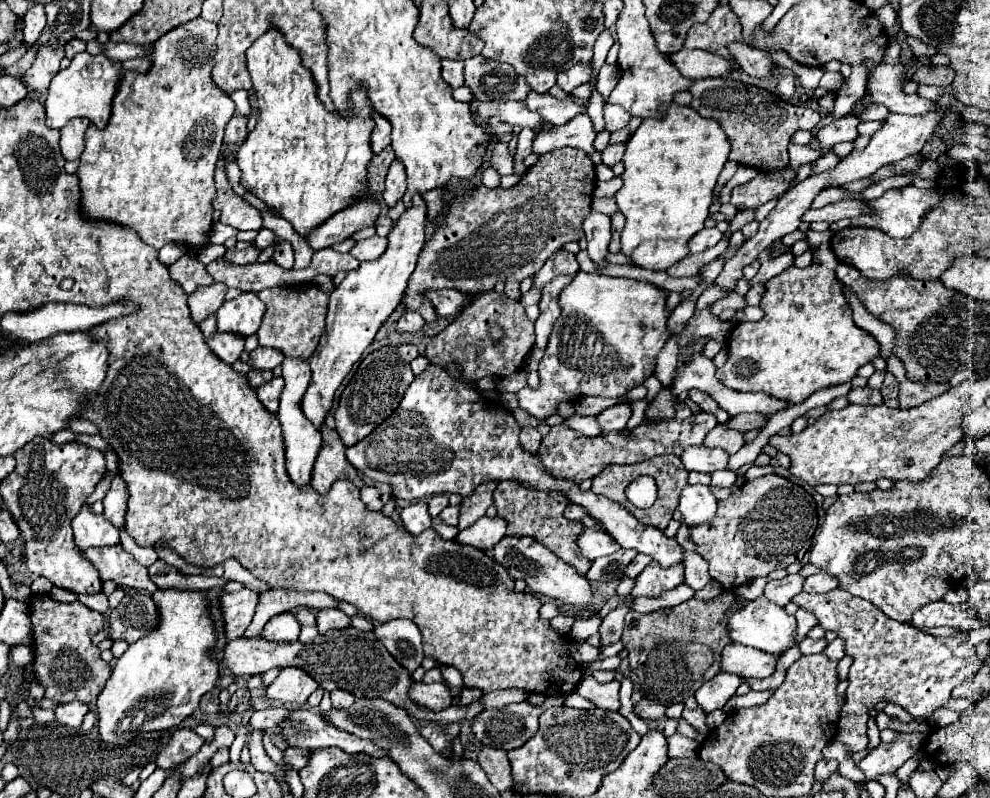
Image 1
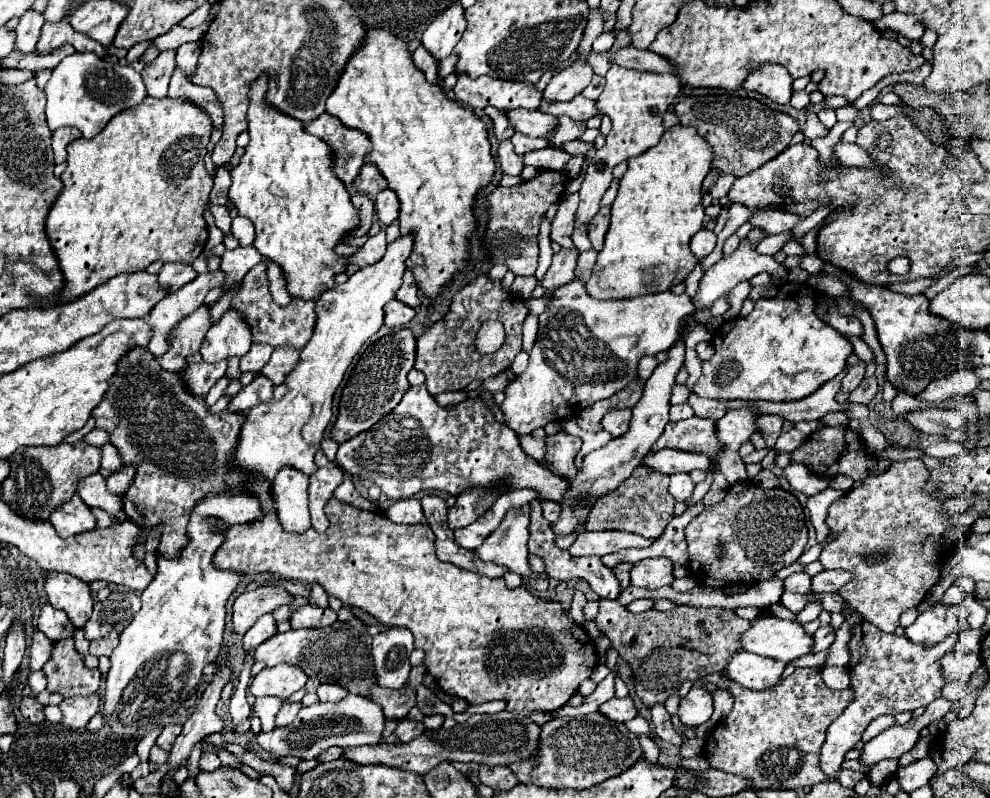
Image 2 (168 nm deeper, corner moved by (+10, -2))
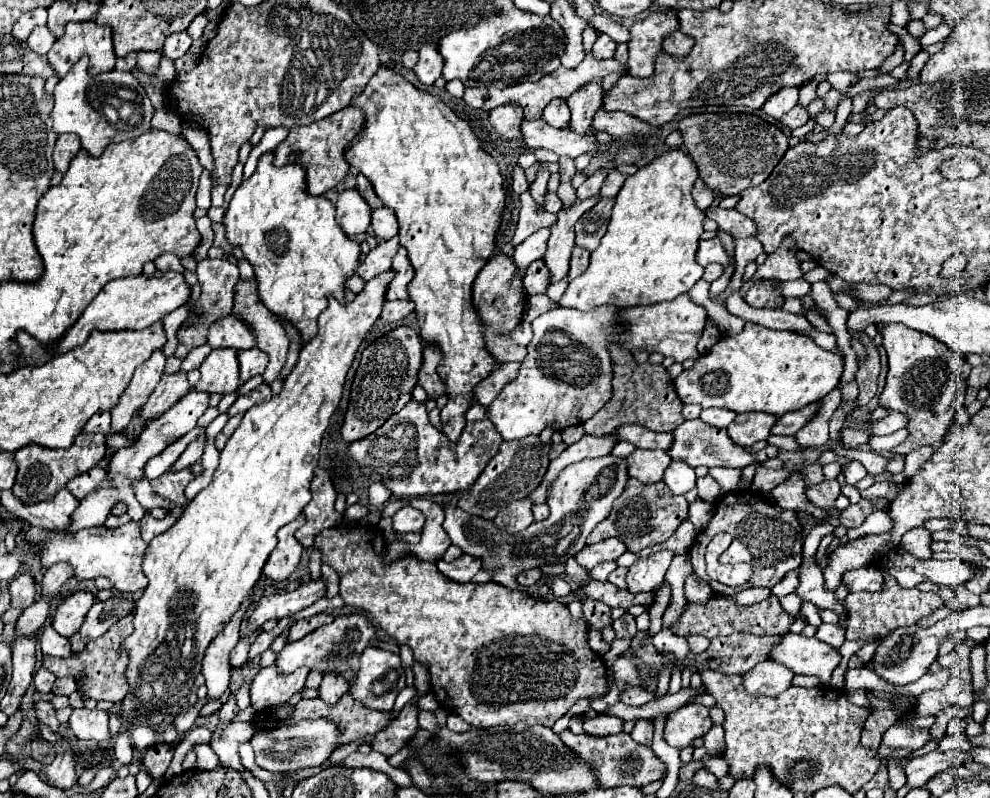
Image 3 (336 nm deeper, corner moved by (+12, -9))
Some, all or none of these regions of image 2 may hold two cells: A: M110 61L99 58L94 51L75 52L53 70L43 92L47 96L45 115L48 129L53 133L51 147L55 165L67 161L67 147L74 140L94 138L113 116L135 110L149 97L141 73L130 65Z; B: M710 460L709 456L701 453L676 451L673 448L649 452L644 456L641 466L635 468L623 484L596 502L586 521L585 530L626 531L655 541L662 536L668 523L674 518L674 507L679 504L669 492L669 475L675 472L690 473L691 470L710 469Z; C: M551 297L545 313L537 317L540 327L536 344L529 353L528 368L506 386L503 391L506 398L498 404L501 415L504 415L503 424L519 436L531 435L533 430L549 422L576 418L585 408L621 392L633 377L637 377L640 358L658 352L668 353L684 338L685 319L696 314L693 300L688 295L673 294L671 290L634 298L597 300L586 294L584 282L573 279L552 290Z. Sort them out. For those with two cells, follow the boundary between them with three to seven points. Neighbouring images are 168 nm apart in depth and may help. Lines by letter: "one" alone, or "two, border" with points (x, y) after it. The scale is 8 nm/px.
A: two, border (53, 133), (59, 127), (73, 126), (82, 136)
B: two, border (641, 465), (655, 470), (668, 475)
C: one

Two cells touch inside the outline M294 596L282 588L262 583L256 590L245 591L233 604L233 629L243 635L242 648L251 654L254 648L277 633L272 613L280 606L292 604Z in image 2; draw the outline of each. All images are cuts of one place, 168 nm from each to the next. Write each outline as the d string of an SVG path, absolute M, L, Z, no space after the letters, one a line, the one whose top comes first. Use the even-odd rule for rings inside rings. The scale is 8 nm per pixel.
M262 583L256 590L246 590L233 604L233 629L243 635L262 615L274 612L280 606L288 606L292 600L294 596L282 586Z
M272 613L264 614L256 620L256 623L243 634L242 648L244 652L251 654L254 648L260 646L265 640L277 633L277 624Z

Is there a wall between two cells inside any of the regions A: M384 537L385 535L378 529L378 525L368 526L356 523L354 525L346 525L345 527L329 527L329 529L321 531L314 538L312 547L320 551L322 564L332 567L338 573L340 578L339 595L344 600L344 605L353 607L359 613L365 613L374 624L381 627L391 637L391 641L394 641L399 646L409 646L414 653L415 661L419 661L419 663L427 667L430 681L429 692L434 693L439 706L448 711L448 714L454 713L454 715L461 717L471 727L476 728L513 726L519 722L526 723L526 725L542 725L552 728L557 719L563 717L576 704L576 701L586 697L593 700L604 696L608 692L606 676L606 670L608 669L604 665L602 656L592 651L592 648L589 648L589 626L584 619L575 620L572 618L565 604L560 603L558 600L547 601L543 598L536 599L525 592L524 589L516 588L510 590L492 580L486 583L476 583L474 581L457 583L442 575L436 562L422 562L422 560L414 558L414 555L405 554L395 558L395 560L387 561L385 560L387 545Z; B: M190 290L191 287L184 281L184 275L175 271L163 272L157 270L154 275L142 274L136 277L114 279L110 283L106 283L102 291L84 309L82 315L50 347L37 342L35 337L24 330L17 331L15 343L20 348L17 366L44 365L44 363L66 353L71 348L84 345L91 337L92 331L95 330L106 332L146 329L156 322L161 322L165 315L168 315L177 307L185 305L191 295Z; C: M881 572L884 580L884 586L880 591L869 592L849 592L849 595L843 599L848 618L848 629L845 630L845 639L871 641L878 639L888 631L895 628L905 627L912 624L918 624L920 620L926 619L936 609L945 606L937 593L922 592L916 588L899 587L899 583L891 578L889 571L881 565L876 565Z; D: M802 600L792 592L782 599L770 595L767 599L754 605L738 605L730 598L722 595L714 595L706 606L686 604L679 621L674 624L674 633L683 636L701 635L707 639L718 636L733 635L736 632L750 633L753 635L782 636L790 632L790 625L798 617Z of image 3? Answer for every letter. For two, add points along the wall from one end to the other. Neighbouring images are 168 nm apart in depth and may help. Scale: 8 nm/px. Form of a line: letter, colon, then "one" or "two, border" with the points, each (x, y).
A: one
B: one
C: one
D: two, border (780, 599), (780, 606), (795, 619)

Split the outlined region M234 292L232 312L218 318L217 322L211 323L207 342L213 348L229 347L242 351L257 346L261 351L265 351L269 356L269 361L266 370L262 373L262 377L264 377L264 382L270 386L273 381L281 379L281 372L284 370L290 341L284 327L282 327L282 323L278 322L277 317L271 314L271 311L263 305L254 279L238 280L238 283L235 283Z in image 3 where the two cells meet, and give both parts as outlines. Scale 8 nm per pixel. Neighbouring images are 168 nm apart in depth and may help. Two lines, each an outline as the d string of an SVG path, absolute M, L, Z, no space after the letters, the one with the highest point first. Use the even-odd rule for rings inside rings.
M254 279L238 280L238 283L235 283L234 292L232 312L234 312L235 315L239 315L239 318L247 323L247 326L249 326L254 333L257 347L259 347L261 351L265 351L269 356L269 361L266 370L262 373L262 377L264 377L264 382L270 386L270 383L273 381L281 379L281 372L284 370L290 341L284 331L284 327L282 327L282 323L278 322L277 317L271 314L271 311L263 305L262 300L259 298L256 281Z
M234 312L218 318L217 322L211 323L207 342L213 348L229 347L240 351L257 346L251 328Z

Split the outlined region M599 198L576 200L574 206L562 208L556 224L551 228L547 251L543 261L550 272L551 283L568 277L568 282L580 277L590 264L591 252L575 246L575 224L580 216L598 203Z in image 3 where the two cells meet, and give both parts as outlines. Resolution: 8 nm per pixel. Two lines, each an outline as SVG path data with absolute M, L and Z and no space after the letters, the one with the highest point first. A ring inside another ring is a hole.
M599 198L576 200L574 206L562 208L557 214L556 224L551 228L547 251L543 261L550 272L551 283L558 283L568 276L575 249L575 224L580 216L598 203Z
M575 246L575 249L572 250L572 258L569 267L568 273L568 282L573 281L576 277L580 277L590 264L591 252L583 247Z

